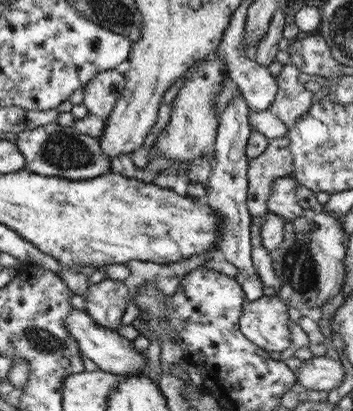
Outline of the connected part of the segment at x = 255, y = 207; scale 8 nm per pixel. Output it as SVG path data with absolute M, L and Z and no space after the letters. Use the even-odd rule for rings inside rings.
M285 135L268 140L268 146L246 163L246 208L251 216L263 216L266 201L275 179L294 172Z

